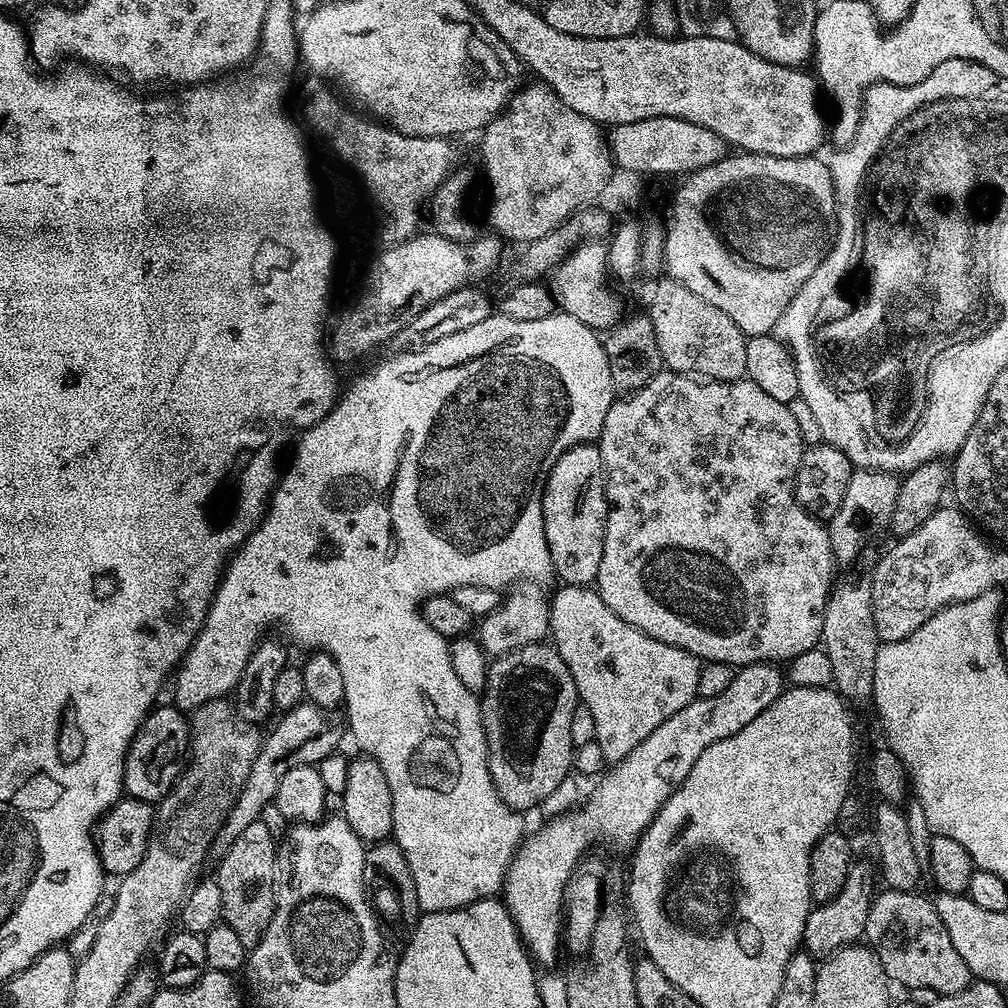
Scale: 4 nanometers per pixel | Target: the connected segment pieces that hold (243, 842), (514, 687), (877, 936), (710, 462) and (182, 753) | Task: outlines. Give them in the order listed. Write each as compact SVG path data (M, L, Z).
M255 820L226 850L224 856L219 857L220 869L214 872L218 882L218 890L222 890L222 917L223 923L238 934L242 946L251 950L254 945L266 934L270 926L270 918L274 914L276 905L276 846L277 841L272 839L266 826L260 820Z
M551 643L527 644L505 656L495 657L489 663L486 686L479 701L488 747L488 769L494 786L502 802L506 802L513 812L527 813L527 808L540 806L557 789L558 782L573 769L570 718L574 718L578 703L574 678Z
M888 888L884 892L877 891L872 897L870 914L866 918L864 940L867 947L875 952L878 962L882 962L882 970L886 970L889 981L905 984L908 990L929 988L940 995L954 994L958 990L973 983L972 971L962 962L958 950L954 950L954 942L950 942L950 934L946 934L946 926L942 926L942 918L938 918L938 910L931 899L920 896L919 891L903 892Z
M662 370L637 392L613 399L610 410L606 410L606 422L602 422L598 447L608 493L608 517L602 542L602 566L598 566L594 587L618 618L658 642L686 650L701 662L726 662L737 670L748 664L787 662L820 644L828 593L834 587L834 561L827 527L796 501L796 471L806 445L788 405L778 402L778 398L770 398L762 386L747 378L711 380Z
M153 707L124 759L124 792L133 800L158 802L180 777L190 752L190 720L181 709Z

